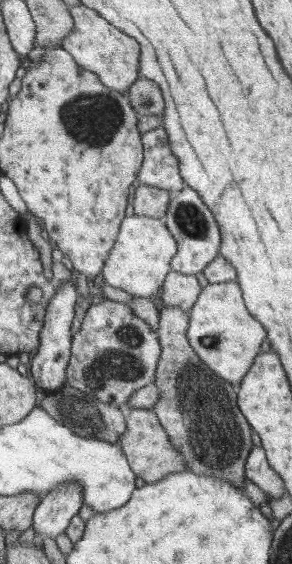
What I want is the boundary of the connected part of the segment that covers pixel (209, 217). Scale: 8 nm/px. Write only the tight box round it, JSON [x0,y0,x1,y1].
[165,186,222,275]

